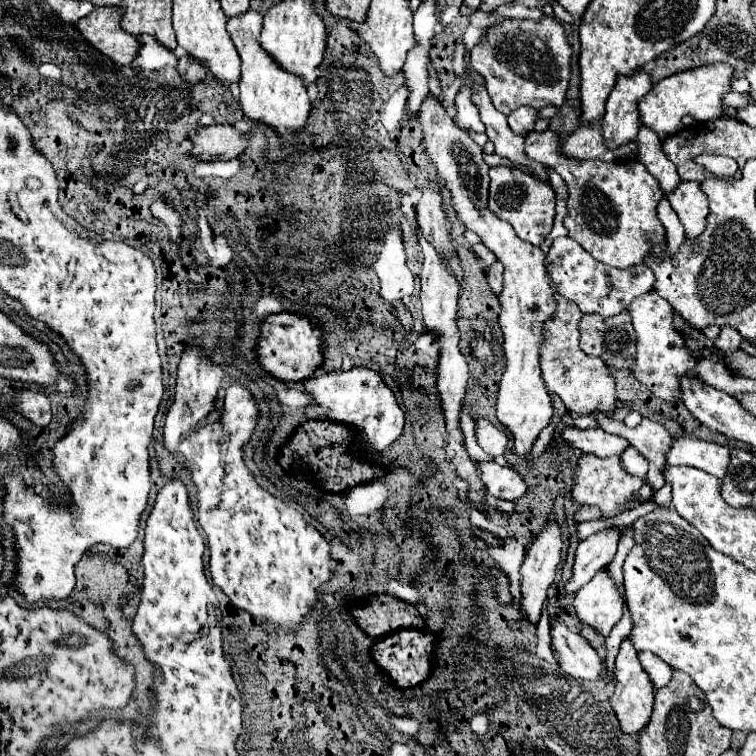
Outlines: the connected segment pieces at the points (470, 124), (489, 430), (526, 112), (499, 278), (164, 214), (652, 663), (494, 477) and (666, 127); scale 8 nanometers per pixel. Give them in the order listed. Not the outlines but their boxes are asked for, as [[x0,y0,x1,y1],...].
[[455,59,486,133],[475,419,509,457],[509,107,537,135],[487,261,503,295],[149,195,183,245],[639,651,673,687],[479,461,527,501],[639,63,735,139]]

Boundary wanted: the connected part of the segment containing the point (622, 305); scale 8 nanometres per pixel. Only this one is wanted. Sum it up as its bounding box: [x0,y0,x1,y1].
[547,237,655,317]

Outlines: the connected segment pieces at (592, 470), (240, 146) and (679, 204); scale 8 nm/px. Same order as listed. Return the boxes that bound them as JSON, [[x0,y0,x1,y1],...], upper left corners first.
[[571,455,645,519],[191,123,249,161],[667,181,707,249]]

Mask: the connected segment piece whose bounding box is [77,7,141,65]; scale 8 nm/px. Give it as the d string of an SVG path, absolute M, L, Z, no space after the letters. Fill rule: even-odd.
M95 7L87 17L77 21L77 29L95 49L111 57L117 65L129 65L137 57L141 43L135 35L127 35L123 27L119 27L119 17L123 17L119 7Z

